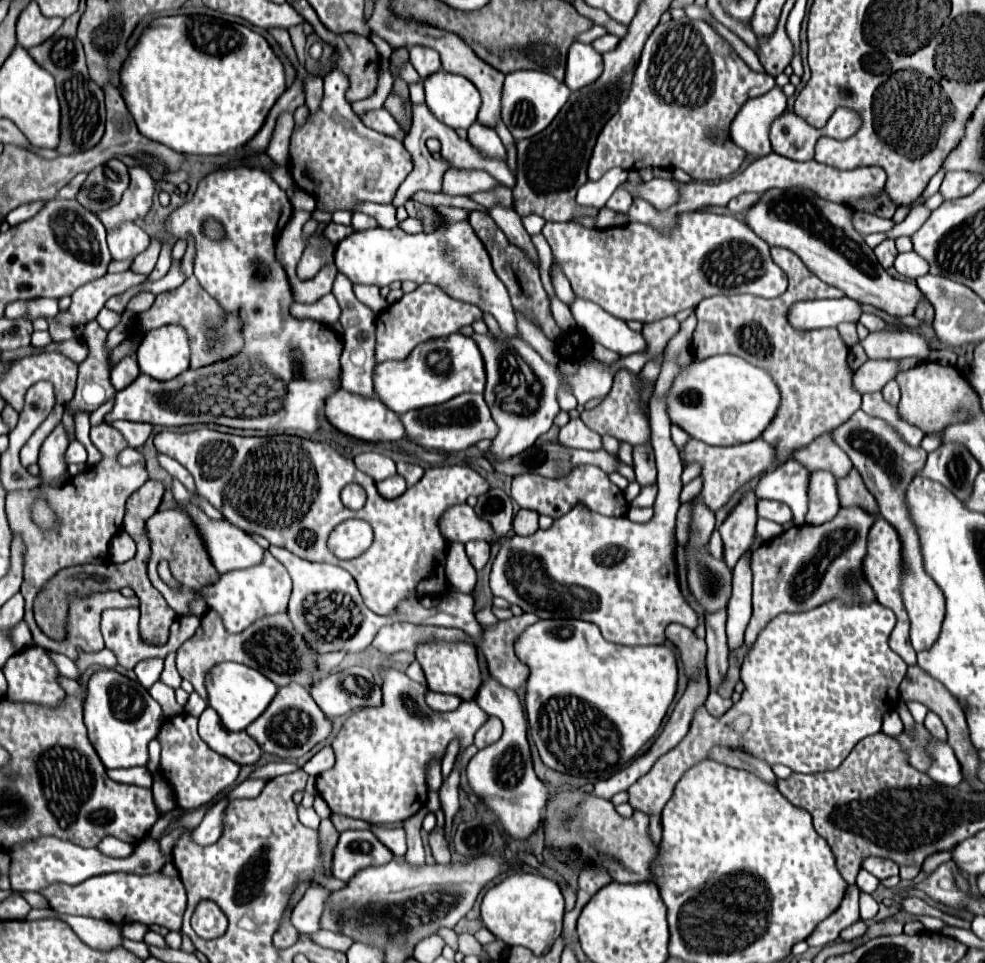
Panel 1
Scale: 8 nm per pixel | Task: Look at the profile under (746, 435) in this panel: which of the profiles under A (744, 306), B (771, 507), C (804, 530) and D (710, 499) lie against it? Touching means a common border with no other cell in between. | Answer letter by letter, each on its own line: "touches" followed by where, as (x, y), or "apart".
A: touches (758, 367)
B: apart
C: apart
D: touches (723, 446)

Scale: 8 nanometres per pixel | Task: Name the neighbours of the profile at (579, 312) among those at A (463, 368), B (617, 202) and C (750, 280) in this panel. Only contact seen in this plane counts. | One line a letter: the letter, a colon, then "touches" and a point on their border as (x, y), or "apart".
A: apart
B: apart
C: touches (602, 308)

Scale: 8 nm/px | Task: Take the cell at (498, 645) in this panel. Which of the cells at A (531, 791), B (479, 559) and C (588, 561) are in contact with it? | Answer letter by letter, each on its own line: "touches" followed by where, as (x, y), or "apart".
A: touches (501, 684)
B: apart
C: touches (533, 613)

